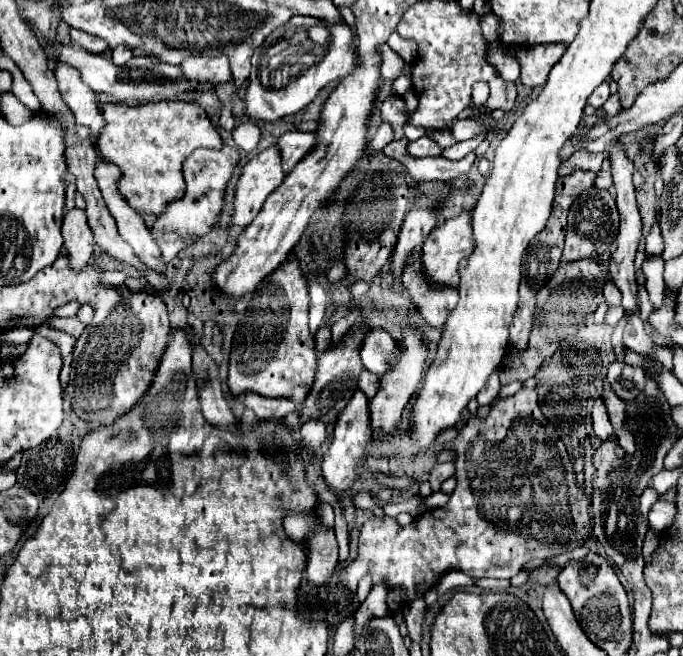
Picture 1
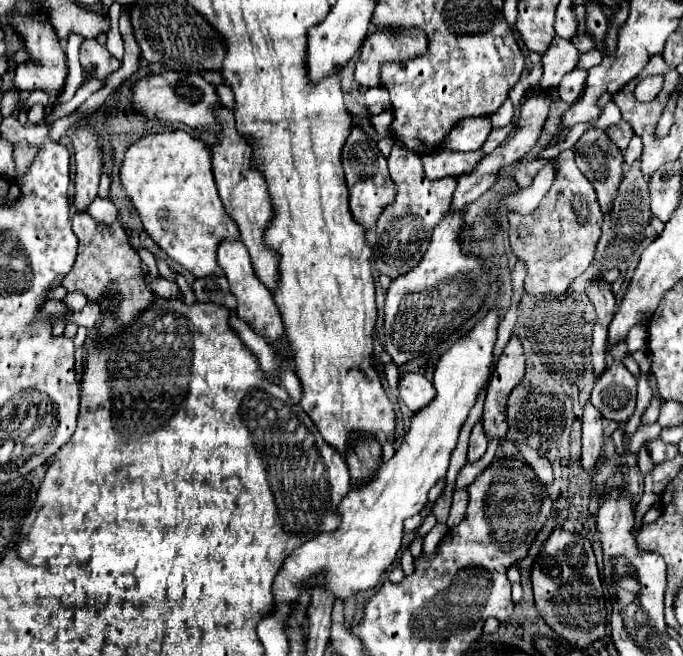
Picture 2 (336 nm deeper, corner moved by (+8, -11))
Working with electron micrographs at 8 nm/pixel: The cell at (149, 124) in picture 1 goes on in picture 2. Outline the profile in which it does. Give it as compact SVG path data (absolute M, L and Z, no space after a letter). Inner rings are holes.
M185 130L147 134L125 150L119 180L141 218L143 230L169 258L173 258L177 264L187 268L197 278L223 274L215 260L215 248L219 246L221 240L239 240L239 230L237 224L227 214L227 210L223 210L223 202L217 194L217 184L213 176L211 152L203 140L193 138Z

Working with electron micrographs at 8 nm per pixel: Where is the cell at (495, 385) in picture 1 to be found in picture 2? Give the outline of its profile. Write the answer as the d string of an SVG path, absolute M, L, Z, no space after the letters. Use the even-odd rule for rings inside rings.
M479 420L473 430L471 430L471 438L469 438L469 454L467 460L475 462L479 460L487 450L487 436L483 436L483 420Z

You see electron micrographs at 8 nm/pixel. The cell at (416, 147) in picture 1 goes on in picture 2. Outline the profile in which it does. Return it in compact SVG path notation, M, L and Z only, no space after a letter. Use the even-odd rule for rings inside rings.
M441 148L439 152L423 154L423 168L429 180L439 180L445 176L459 176L475 168L477 160L483 158L483 152L455 152Z

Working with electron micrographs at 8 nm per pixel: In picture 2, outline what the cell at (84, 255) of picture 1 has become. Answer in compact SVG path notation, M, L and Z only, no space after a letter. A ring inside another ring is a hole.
M79 126L73 132L73 148L75 148L75 210L87 210L89 204L97 198L99 178L101 178L101 152L97 146L97 138L93 130L87 126Z

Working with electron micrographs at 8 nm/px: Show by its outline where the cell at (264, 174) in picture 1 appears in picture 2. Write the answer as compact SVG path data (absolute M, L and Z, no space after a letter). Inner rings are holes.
M241 240L219 244L219 248L217 248L217 262L219 262L221 270L225 272L225 276L229 280L231 294L237 300L237 310L235 312L239 314L239 318L249 322L251 328L255 332L259 332L261 336L265 336L269 340L277 340L283 334L283 322L281 322L279 310L275 308L271 292L257 280L257 276L255 276L255 272L251 268L251 256L247 252L247 246Z

